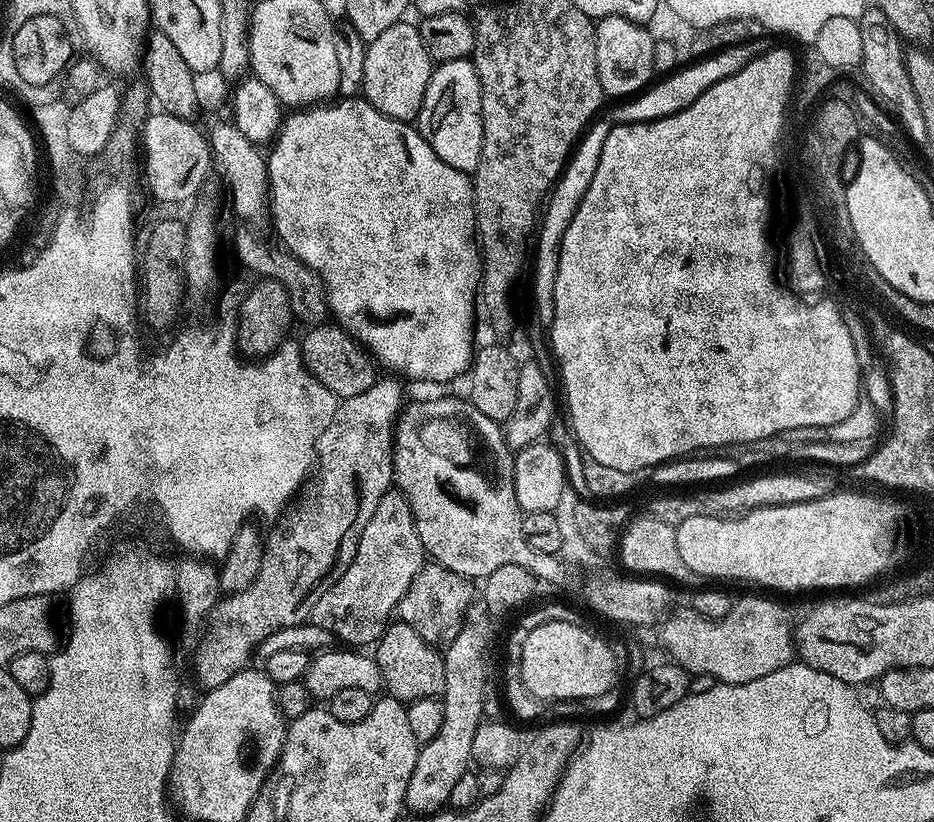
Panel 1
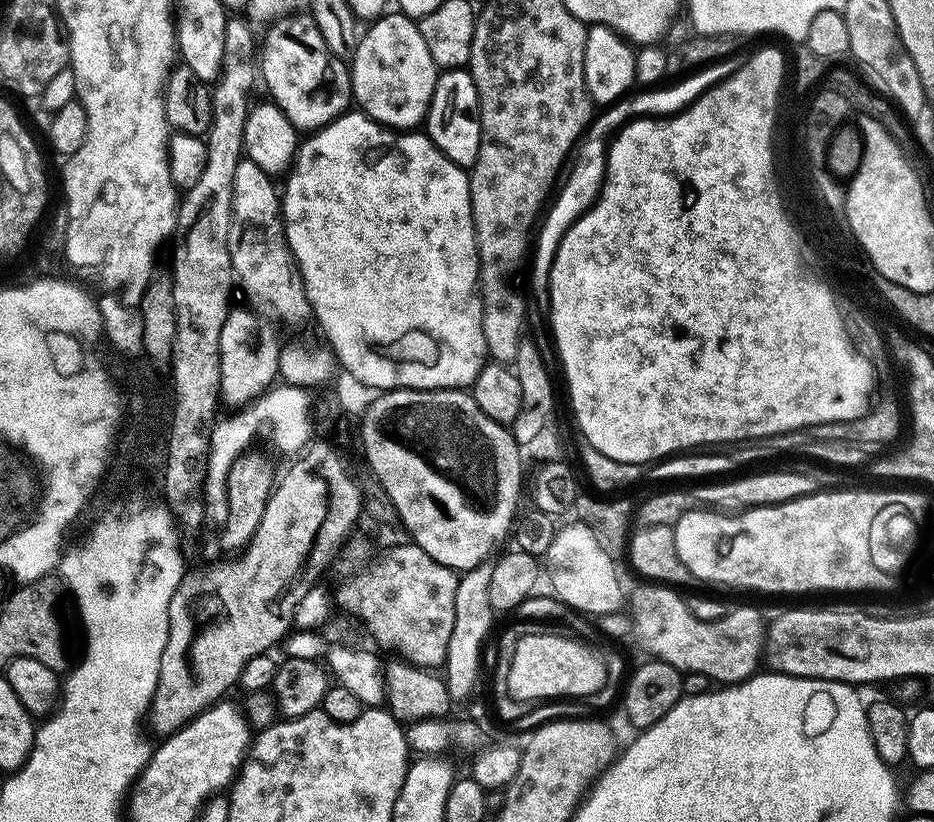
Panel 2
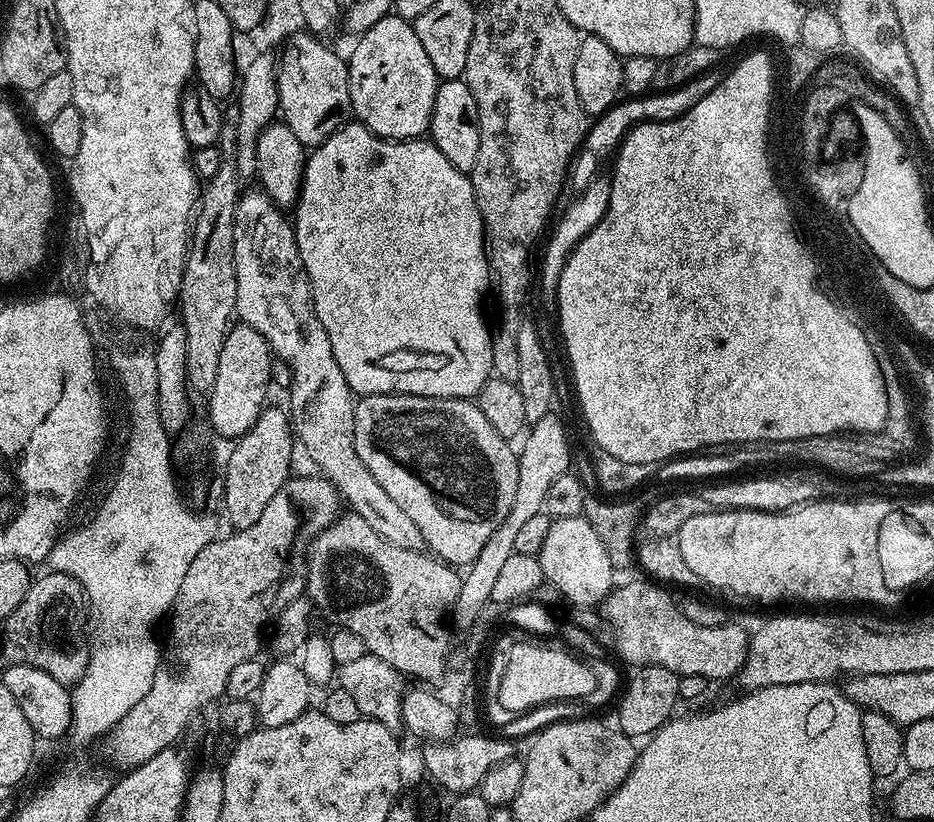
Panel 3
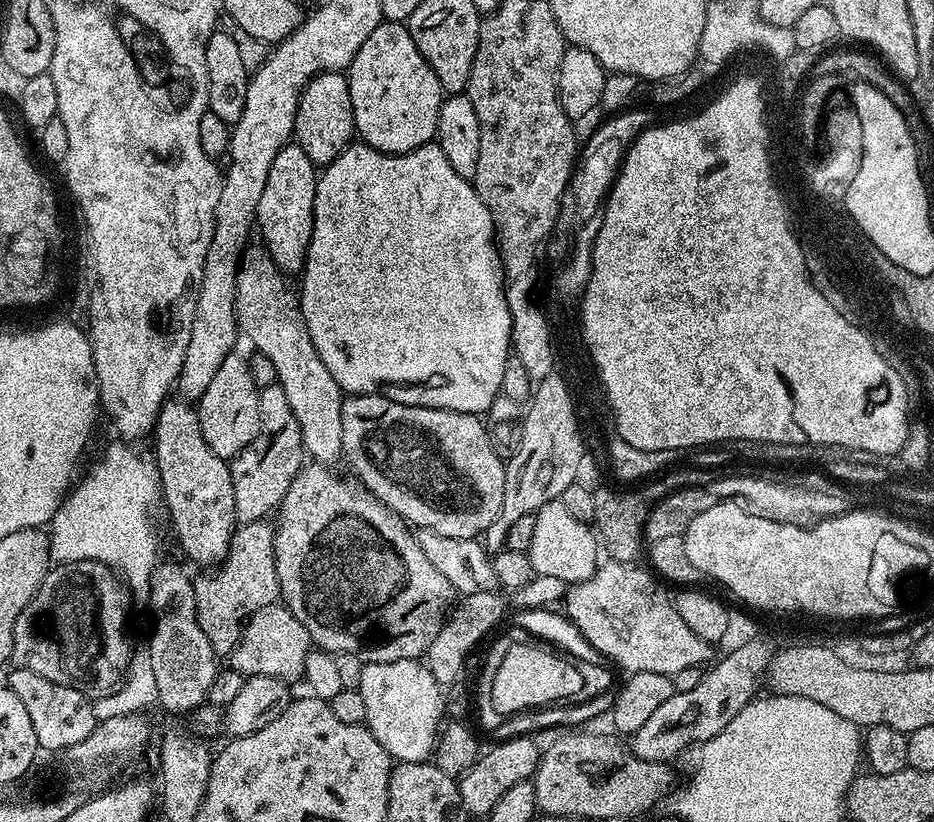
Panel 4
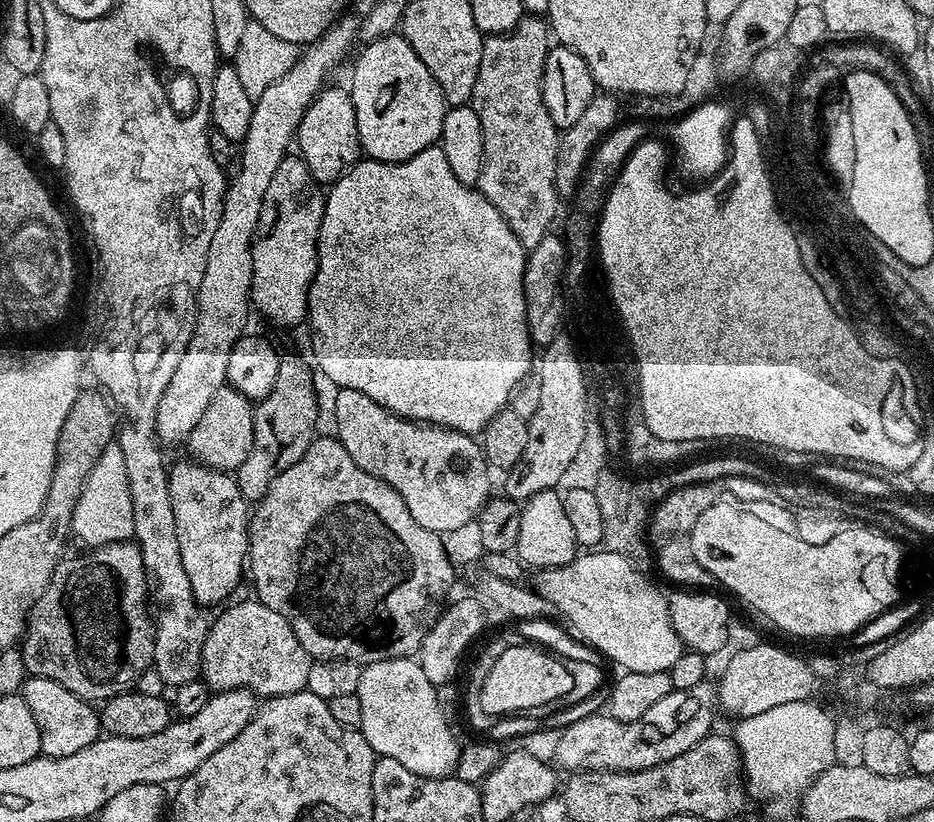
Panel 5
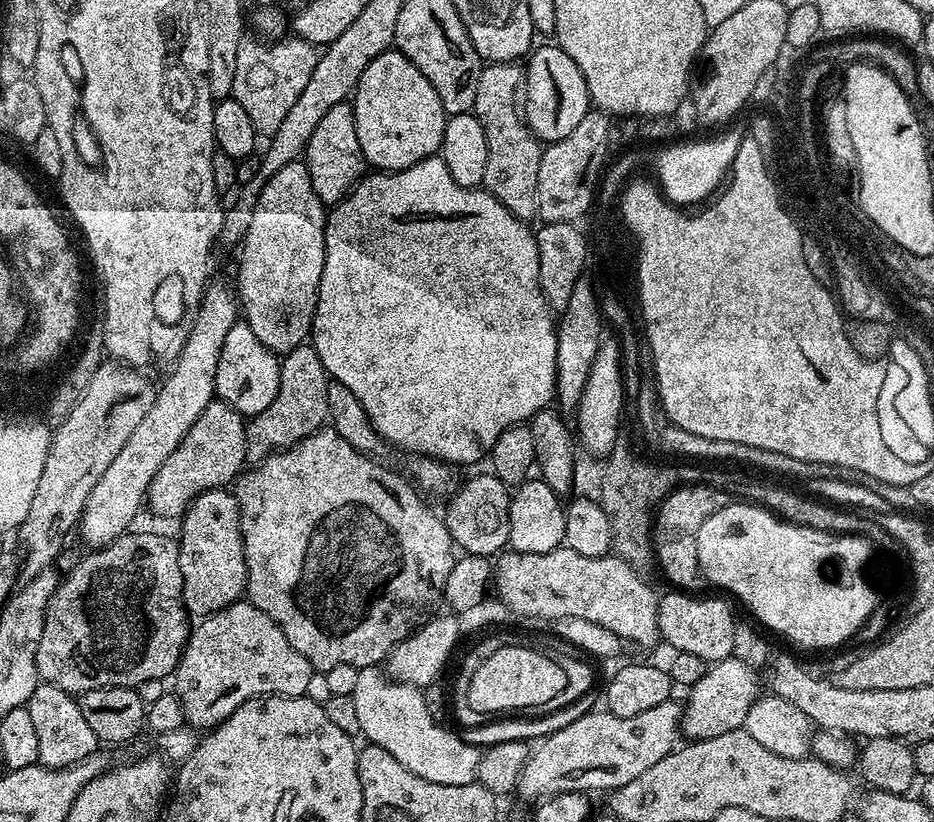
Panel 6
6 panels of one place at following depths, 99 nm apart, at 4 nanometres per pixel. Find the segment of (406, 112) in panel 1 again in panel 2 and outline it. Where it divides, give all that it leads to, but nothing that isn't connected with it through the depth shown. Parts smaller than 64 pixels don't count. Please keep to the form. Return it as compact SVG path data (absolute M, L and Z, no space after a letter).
M395 11L371 21L368 33L355 41L355 52L350 59L352 99L359 111L384 127L412 130L425 123L438 69L422 39L419 23L403 11Z

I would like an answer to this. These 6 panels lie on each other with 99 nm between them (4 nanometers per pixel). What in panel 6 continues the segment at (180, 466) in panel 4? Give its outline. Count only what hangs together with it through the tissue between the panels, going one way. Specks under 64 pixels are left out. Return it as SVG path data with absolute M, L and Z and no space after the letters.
M227 487L211 488L209 492L202 493L192 501L191 508L184 513L179 524L178 543L182 578L184 579L184 607L188 609L189 617L210 616L239 601L245 595L248 586L248 571L240 529L240 507L235 495Z

